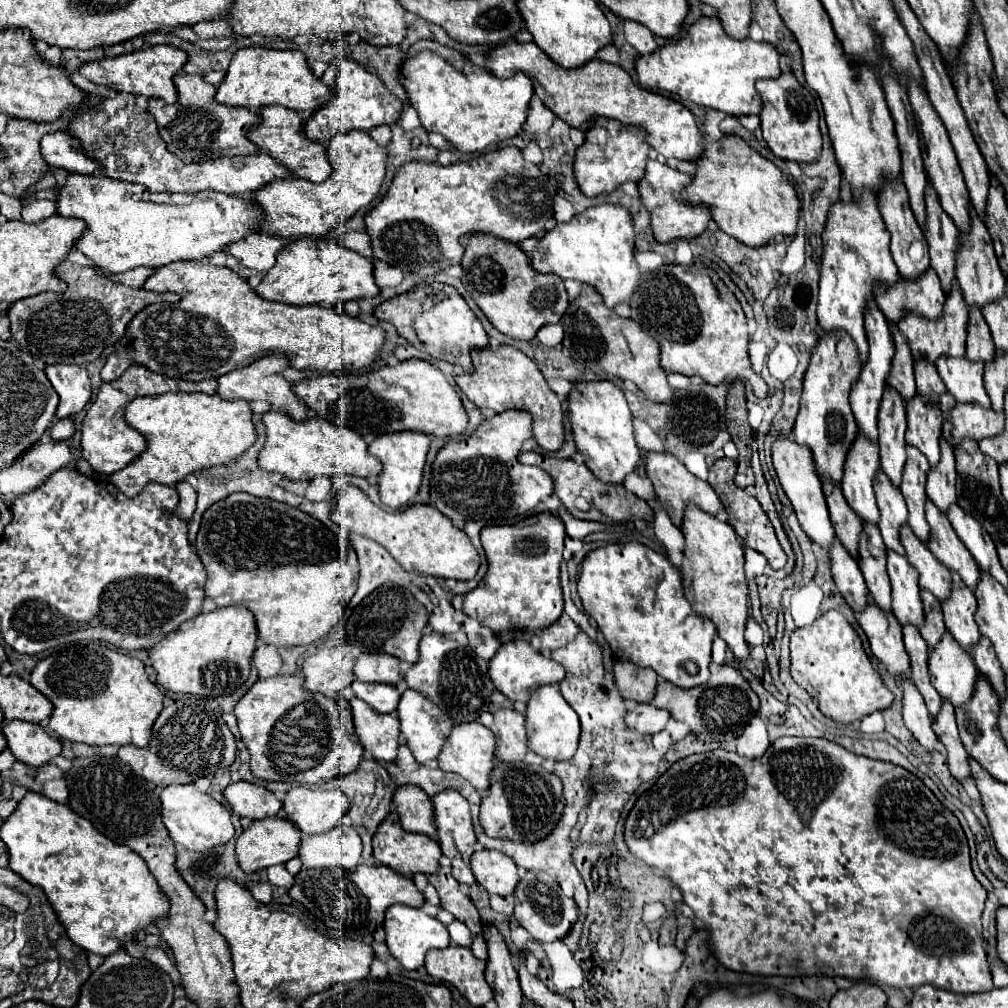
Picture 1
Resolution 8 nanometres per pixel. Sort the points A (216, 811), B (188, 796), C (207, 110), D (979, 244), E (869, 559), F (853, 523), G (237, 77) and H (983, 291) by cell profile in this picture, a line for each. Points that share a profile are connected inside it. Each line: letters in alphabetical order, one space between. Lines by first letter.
A B
C
D H
E
F
G

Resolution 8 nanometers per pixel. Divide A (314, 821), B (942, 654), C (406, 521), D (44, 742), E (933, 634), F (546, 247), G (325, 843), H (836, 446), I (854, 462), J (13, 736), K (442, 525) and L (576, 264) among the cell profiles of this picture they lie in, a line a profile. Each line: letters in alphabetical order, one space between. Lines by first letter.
A
B
C K
D J
E
F L
G
H
I

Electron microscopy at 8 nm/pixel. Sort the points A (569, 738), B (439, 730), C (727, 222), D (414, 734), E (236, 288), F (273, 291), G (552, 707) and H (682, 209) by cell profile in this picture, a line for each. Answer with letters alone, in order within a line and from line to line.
A G
B D
C
E
F
H

